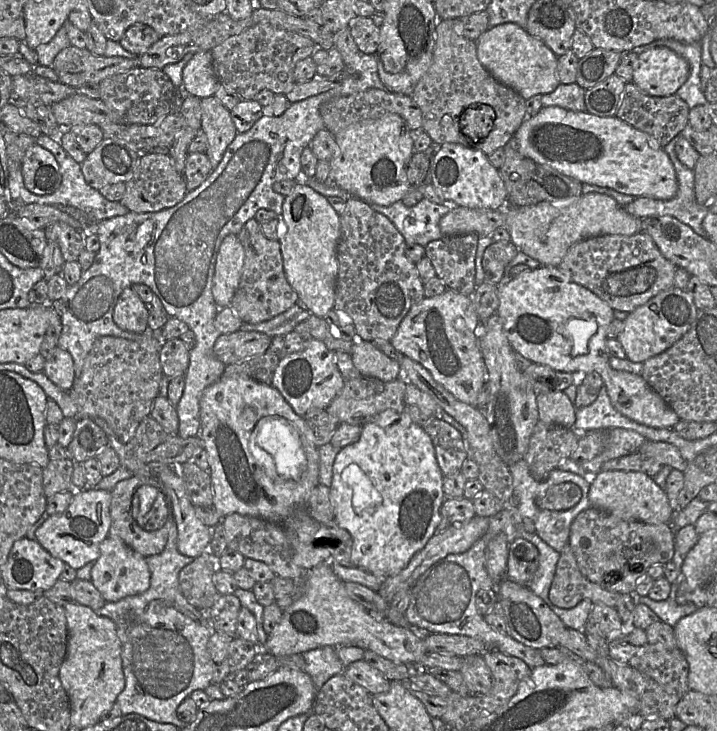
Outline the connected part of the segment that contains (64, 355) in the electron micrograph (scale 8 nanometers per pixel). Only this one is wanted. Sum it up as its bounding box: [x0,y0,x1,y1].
[43,346,74,391]

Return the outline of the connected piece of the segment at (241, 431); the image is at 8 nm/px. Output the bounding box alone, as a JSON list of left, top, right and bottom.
[199,374,334,570]

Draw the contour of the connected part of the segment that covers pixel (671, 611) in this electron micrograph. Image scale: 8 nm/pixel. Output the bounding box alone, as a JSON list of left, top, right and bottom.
[633,578,699,627]

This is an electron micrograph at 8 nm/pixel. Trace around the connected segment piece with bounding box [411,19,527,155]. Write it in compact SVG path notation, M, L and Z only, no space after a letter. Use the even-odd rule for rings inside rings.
M454 19L438 20L431 64L414 87L411 97L421 109L422 129L429 134L433 144L457 143L490 155L498 148L504 148L526 119L526 100L512 88L497 81L483 67L477 58L476 41L458 35L453 24ZM474 103L488 104L496 114L491 132L481 141L471 140L459 127L463 110Z

